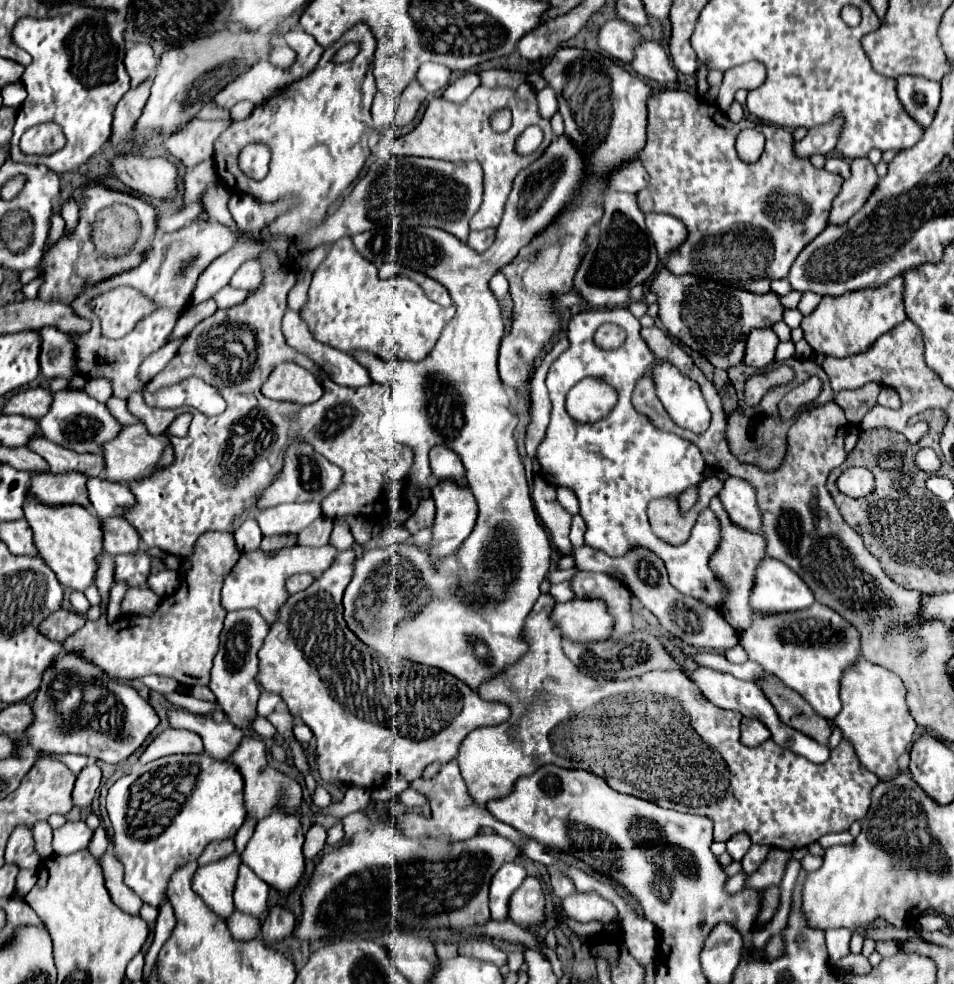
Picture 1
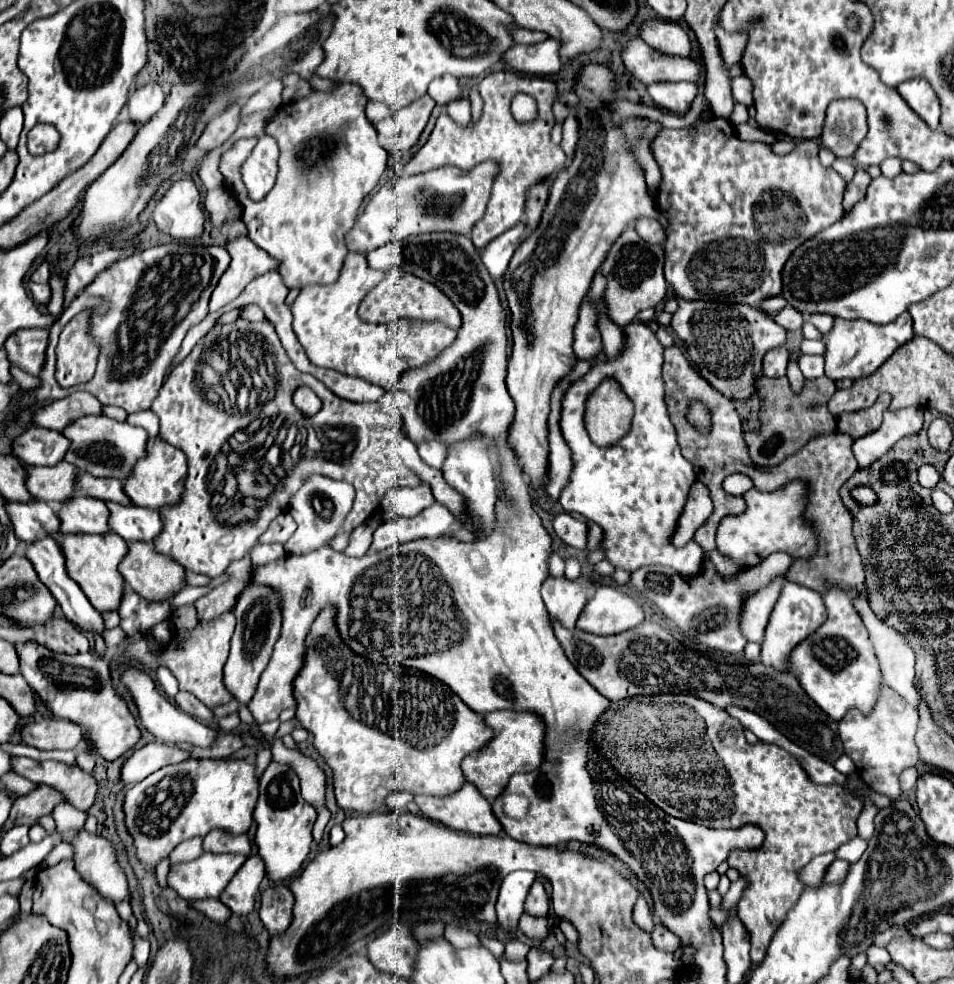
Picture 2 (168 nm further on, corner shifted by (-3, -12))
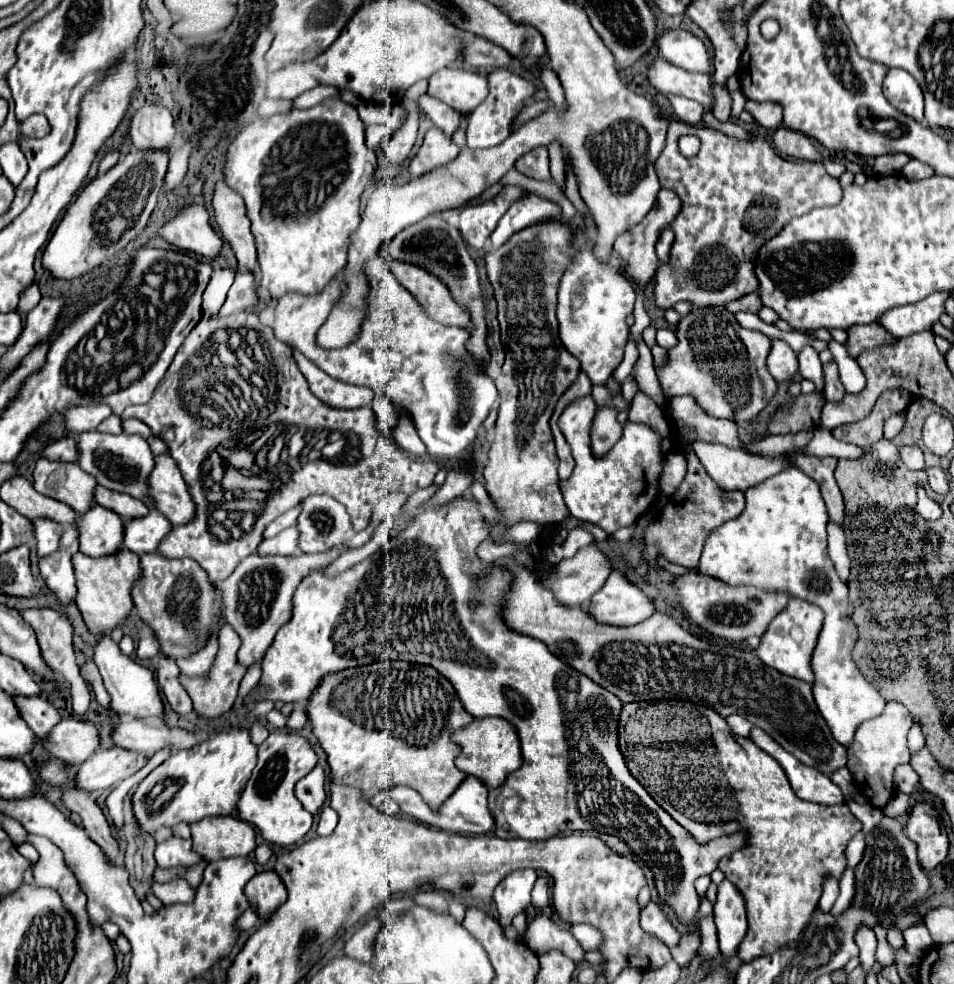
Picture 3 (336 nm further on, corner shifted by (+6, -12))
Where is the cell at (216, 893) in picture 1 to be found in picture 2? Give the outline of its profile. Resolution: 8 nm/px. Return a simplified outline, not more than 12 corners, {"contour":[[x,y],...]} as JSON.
{"contour":[[203,852],[171,864],[185,900],[219,898],[245,856]]}

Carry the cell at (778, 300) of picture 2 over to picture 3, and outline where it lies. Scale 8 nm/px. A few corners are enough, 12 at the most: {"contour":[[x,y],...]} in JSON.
{"contour":[[750,294],[728,302],[730,312],[758,314],[762,308],[760,294]]}

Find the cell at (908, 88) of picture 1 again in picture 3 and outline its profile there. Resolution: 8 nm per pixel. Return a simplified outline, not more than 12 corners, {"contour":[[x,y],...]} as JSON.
{"contour":[[888,70],[882,92],[894,108],[924,120],[922,90],[914,76]]}

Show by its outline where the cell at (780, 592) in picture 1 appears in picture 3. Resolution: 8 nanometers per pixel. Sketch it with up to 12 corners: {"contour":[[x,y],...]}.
{"contour":[[800,598],[770,622],[756,656],[812,682],[822,610]]}

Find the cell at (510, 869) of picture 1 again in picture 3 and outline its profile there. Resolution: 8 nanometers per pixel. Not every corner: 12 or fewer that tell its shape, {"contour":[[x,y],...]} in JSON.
{"contour":[[514,870],[494,890],[500,924],[530,904],[538,874]]}

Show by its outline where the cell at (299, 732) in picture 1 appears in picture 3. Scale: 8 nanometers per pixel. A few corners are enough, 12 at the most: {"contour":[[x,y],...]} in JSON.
{"contour":[[296,706],[288,718],[288,728],[298,732],[308,718],[304,706]]}

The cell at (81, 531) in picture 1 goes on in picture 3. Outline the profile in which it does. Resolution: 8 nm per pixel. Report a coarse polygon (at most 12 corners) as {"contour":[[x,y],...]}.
{"contour":[[126,548],[76,552],[76,604],[88,630],[110,632],[134,608],[140,574]]}

